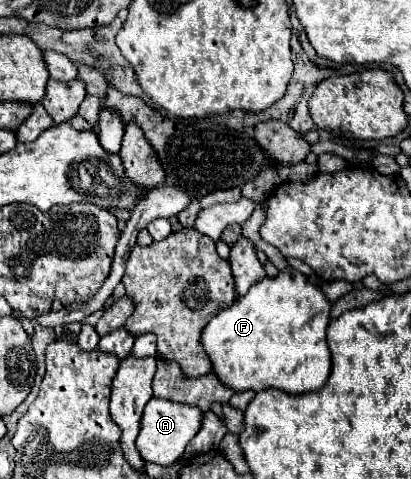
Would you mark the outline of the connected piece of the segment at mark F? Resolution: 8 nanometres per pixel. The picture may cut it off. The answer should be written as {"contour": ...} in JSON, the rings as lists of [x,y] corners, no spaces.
{"contour":[[[294,268],[278,270],[274,278],[264,276],[204,328],[202,346],[212,360],[212,372],[236,392],[280,388],[304,394],[322,388],[332,368],[326,344],[330,308],[326,294]]]}

